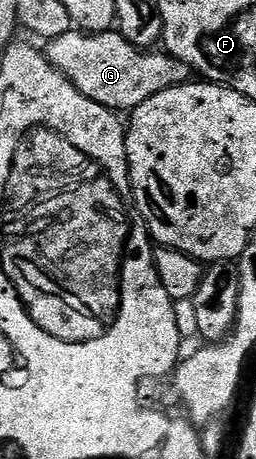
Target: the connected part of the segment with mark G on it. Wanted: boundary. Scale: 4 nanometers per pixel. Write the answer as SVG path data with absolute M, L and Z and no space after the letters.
M74 31L67 35L59 35L59 39L48 42L47 56L49 62L59 70L87 99L95 99L103 107L114 111L132 111L138 109L147 99L159 95L159 91L167 91L176 85L186 84L190 80L191 70L179 59L169 56L164 51L150 51L148 49L137 49L129 42L125 36L116 31L107 33L86 33L84 31Z

